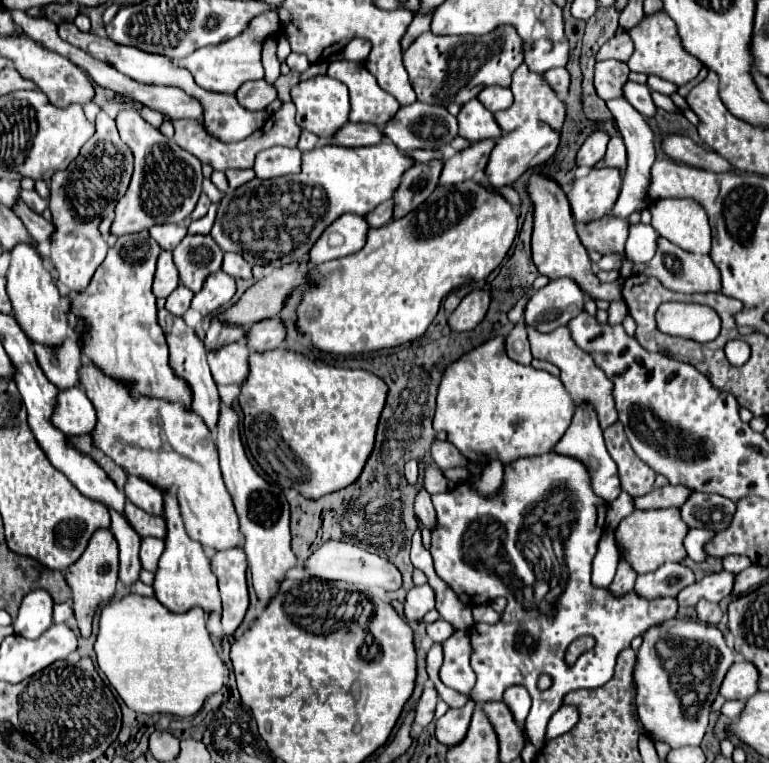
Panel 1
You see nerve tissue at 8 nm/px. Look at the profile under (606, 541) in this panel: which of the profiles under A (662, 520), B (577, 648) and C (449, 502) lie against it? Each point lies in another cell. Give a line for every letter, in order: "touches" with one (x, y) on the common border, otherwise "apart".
A: touches (615, 546)
B: apart
C: touches (591, 564)

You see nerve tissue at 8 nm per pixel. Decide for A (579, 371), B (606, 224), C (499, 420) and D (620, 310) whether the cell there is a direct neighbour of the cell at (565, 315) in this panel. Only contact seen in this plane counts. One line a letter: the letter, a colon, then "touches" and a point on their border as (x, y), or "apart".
A: touches (543, 332)
B: apart
C: apart
D: apart

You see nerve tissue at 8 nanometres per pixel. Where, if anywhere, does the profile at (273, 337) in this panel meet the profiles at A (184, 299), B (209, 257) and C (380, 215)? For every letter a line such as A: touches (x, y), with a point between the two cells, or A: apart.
A: apart
B: apart
C: apart

